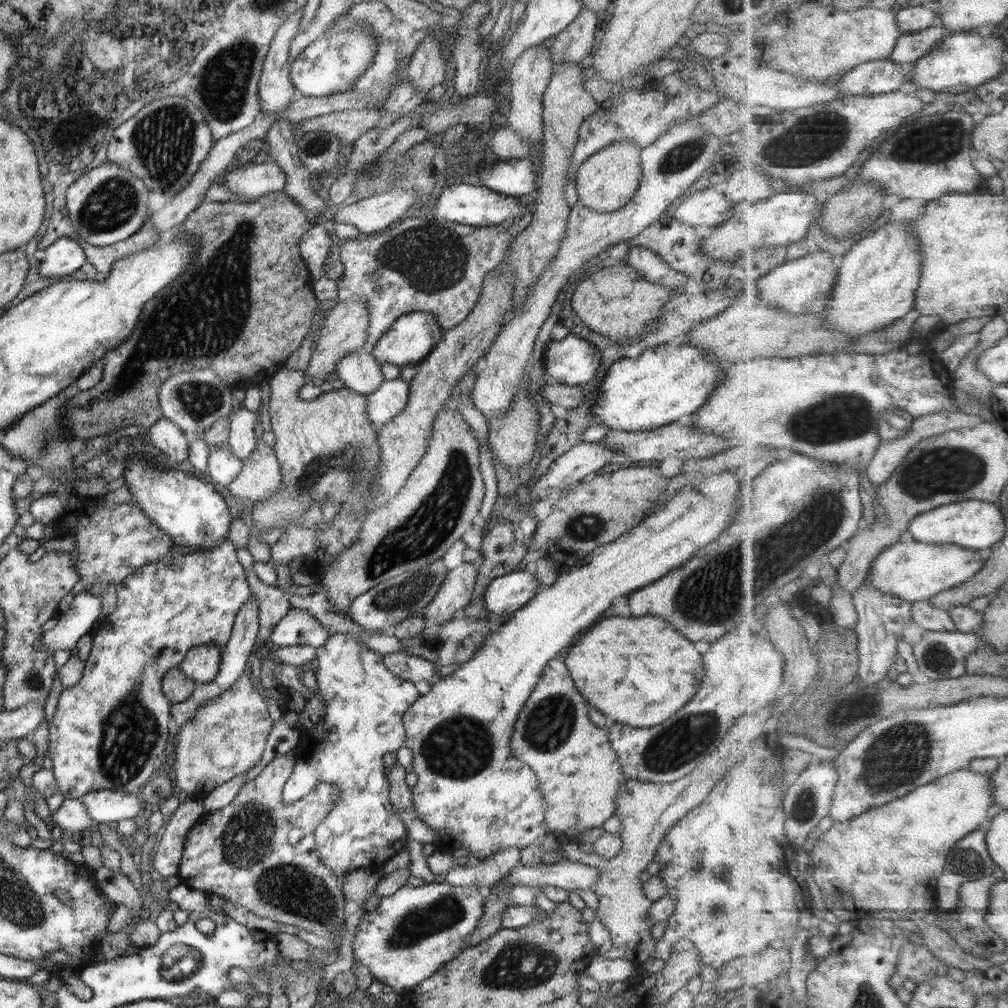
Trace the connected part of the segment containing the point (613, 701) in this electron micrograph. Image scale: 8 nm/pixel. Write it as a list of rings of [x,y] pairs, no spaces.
[[[656,616],[604,618],[588,634],[584,634],[576,646],[568,648],[561,659],[572,674],[578,692],[594,708],[598,708],[606,716],[612,716],[616,722],[632,724],[638,728],[650,728],[668,720],[678,708],[682,708],[698,692],[698,686],[704,676],[702,656],[696,650],[696,646],[690,640],[686,640],[670,622]]]

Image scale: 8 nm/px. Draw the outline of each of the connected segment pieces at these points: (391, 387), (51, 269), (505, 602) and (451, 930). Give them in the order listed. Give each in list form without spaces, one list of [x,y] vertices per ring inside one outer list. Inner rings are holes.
[[[400,376],[391,380],[386,379],[379,390],[366,396],[366,410],[376,432],[404,410],[408,403],[409,386],[409,382]]]
[[[72,236],[60,237],[46,248],[46,258],[39,266],[41,276],[53,281],[62,276],[69,276],[80,266],[87,263],[87,257],[81,244]]]
[[[516,570],[496,578],[484,594],[484,603],[490,616],[510,618],[520,611],[540,591],[536,573]]]
[[[448,882],[424,883],[423,886],[413,888],[404,886],[390,896],[383,896],[376,909],[367,911],[358,923],[358,931],[351,944],[354,966],[350,971],[356,972],[356,965],[362,963],[372,973],[372,979],[376,978],[385,985],[392,986],[397,992],[410,990],[456,958],[460,952],[458,948],[464,946],[466,938],[472,934],[472,930],[476,930],[478,920],[484,914],[484,904],[484,896],[477,885],[453,886]]]

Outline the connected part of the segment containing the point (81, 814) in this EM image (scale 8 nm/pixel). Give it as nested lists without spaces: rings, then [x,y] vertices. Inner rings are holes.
[[[69,798],[62,802],[61,808],[52,812],[54,830],[60,835],[78,836],[85,828],[96,824],[90,816],[82,799]]]

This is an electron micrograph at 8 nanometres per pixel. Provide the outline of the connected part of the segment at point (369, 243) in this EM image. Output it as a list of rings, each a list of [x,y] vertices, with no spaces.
[[[407,215],[390,226],[388,232],[346,239],[338,243],[343,272],[336,280],[338,289],[336,302],[360,300],[362,304],[366,304],[370,326],[363,348],[367,351],[374,348],[376,341],[384,335],[393,322],[410,312],[420,310],[436,314],[436,320],[444,331],[464,322],[478,303],[484,286],[484,277],[500,266],[505,251],[510,247],[508,232],[502,225],[474,227],[450,220],[440,220],[430,215],[418,217]]]

